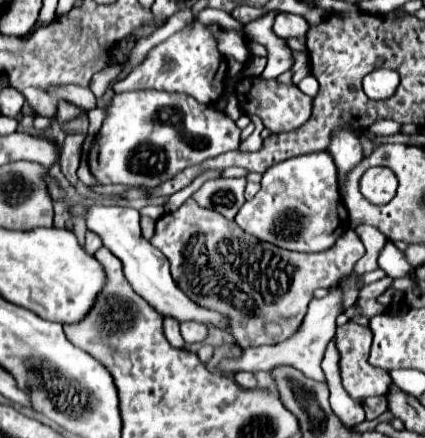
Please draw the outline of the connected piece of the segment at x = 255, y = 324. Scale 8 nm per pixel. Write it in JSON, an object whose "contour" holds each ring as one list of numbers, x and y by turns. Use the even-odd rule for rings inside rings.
{"contour":[[188,198,176,212,168,212,156,222,156,234,150,244,170,260,172,278,184,294,188,294,198,306,214,310,228,318,228,334,236,340,240,348,278,344,282,340,288,340,294,332,298,332,298,326,302,326,306,306,312,300,312,292,316,288,336,286,364,256,364,244,352,228,346,230,336,246,326,252,290,252,276,248,274,244,256,240,234,220,226,220,220,212,198,206,198,202,194,202,192,198]]}

